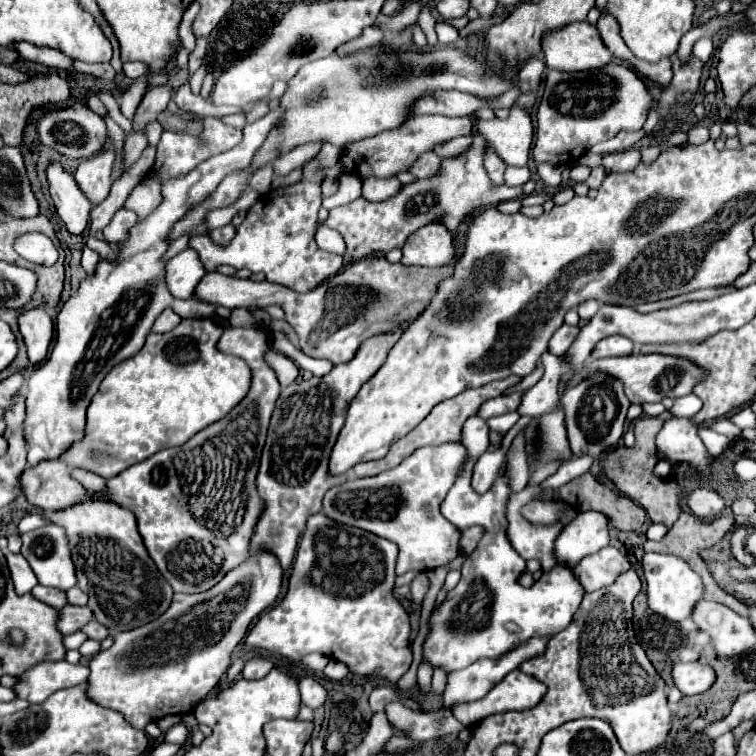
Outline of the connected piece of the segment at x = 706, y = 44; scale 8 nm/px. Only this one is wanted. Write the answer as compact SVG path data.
M702 37L702 39L698 39L696 43L694 43L694 47L692 47L692 55L696 57L696 59L700 59L700 61L708 61L708 57L712 55L712 41L708 39L708 37Z

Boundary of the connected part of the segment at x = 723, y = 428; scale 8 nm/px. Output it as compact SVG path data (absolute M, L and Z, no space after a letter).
M718 419L718 421L710 423L710 429L718 431L718 433L730 437L730 439L740 439L740 437L742 437L742 429L736 427L730 419Z

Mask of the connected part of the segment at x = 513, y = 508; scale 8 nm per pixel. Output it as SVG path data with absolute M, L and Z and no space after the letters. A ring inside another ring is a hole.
M524 489L508 497L506 535L510 545L518 551L522 559L538 559L542 571L550 571L552 567L556 567L554 541L566 523L558 523L558 527L530 527L530 523L526 523L522 515L518 515L518 507L522 507L522 503L528 503L534 493L538 493L538 489Z

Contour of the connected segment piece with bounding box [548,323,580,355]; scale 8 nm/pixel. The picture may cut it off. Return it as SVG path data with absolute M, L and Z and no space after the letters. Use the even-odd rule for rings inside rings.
M564 323L564 327L558 329L558 331L554 333L554 337L550 339L548 351L554 353L554 355L566 353L568 347L570 347L570 343L574 343L574 339L578 337L578 331L580 331L580 327L572 327L572 325L566 325L566 323Z

